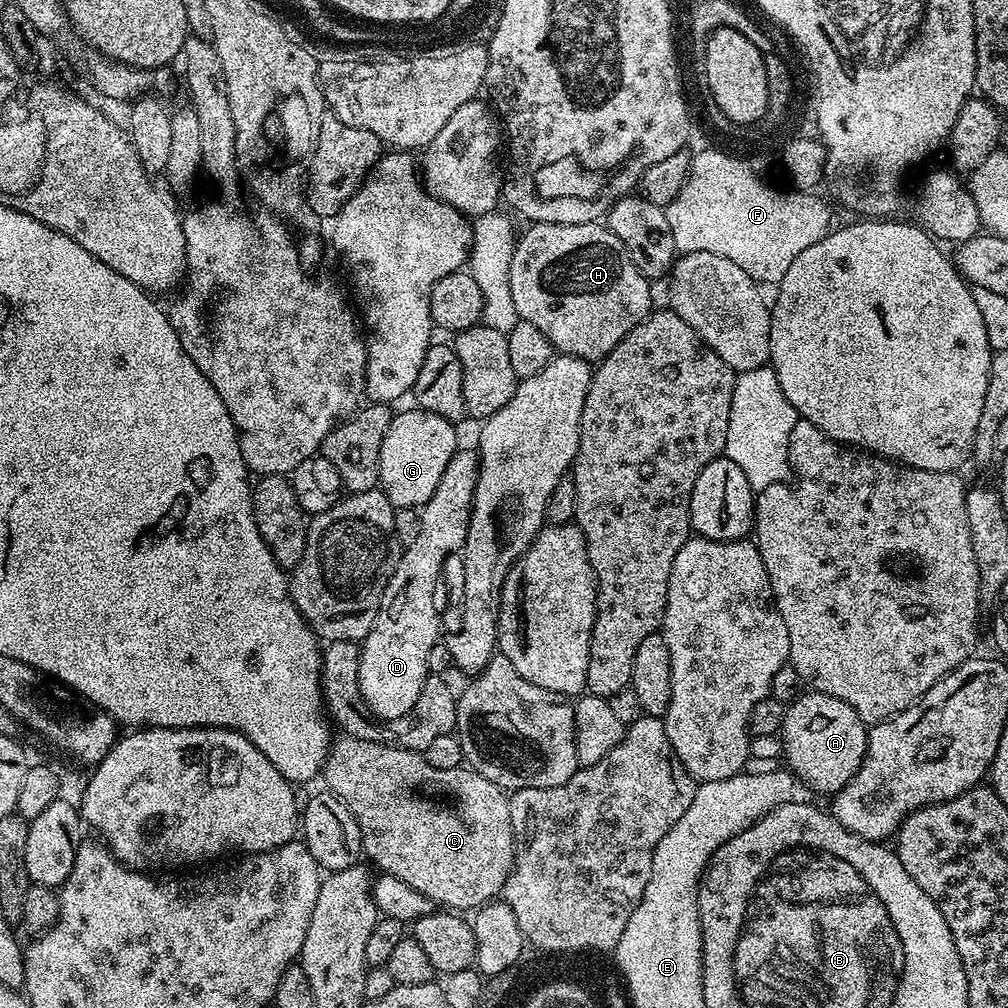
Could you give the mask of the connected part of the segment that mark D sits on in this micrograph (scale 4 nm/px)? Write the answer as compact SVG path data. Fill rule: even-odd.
M461 447L446 462L446 470L442 470L442 478L434 490L434 494L419 509L420 529L418 538L410 542L399 553L396 569L382 594L382 602L376 609L374 626L370 634L358 648L356 677L360 679L360 693L371 710L373 716L382 720L402 718L418 702L418 694L422 694L422 686L428 681L428 659L430 649L441 639L440 612L436 609L436 587L440 584L440 571L444 568L448 556L463 549L466 542L466 530L472 513L472 499L476 489L476 479L480 473L478 456L475 451Z

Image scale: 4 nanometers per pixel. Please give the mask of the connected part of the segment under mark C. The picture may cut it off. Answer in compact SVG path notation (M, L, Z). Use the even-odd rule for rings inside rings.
M341 735L339 739L331 741L328 756L324 760L323 787L340 799L350 810L350 814L354 814L360 831L360 847L363 855L367 859L369 856L380 867L379 871L383 875L402 878L402 882L406 882L406 886L414 886L414 890L418 890L418 894L426 894L426 898L430 898L433 905L444 910L464 910L460 908L475 910L484 904L491 904L503 893L504 883L508 881L512 867L516 864L516 835L512 833L510 826L509 797L506 795L505 789L499 788L494 782L490 782L490 778L482 778L480 772L475 772L474 769L467 766L461 766L454 770L437 770L435 766L430 766L430 762L426 762L423 754L418 752L411 752L405 748L395 748L389 744L366 742L353 736Z

